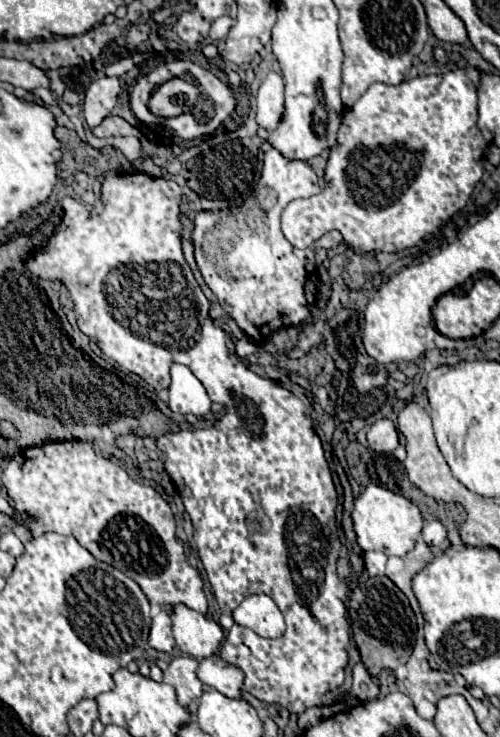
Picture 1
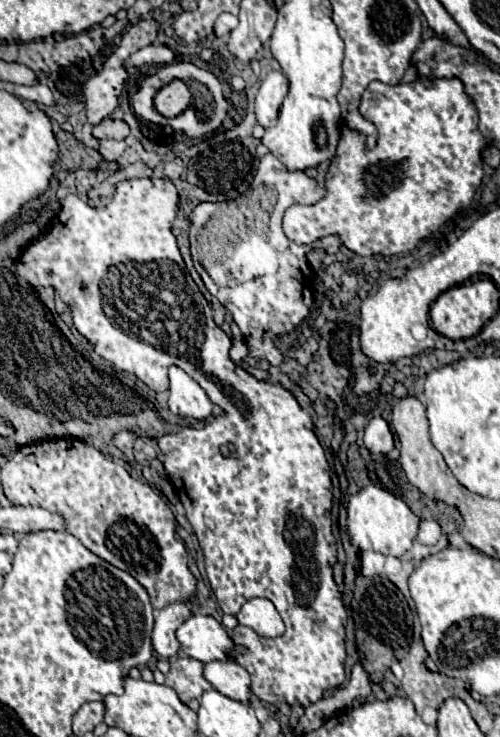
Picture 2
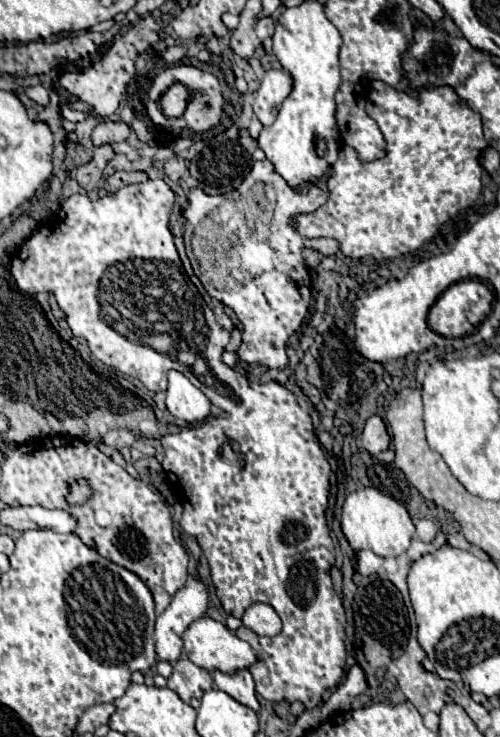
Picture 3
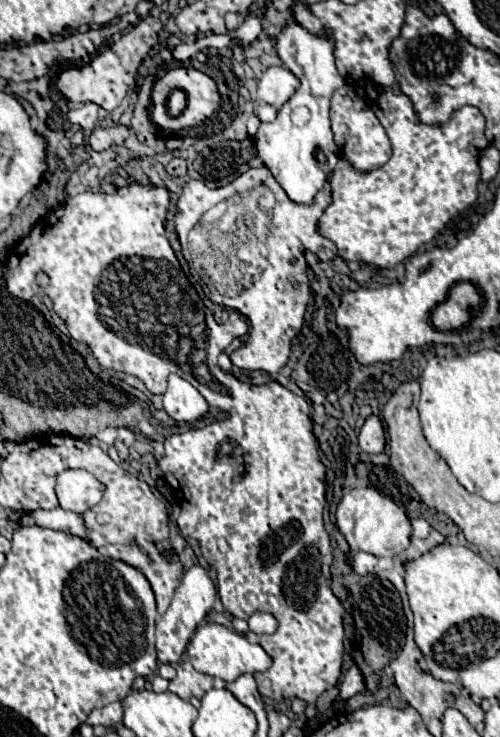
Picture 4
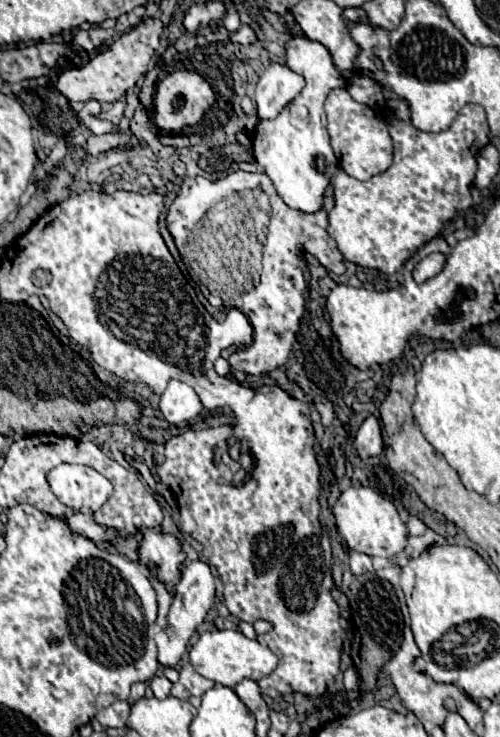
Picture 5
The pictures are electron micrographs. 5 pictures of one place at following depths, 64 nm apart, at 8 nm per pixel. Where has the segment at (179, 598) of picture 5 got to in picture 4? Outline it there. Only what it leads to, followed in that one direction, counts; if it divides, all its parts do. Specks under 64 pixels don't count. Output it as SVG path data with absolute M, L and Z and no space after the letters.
M196 564L184 572L182 584L176 588L176 594L172 598L172 604L168 606L166 614L158 618L156 622L156 652L158 652L158 662L162 664L178 664L182 660L182 654L186 650L188 640L192 638L194 628L206 618L208 610L212 608L216 598L216 588L208 576L208 572Z

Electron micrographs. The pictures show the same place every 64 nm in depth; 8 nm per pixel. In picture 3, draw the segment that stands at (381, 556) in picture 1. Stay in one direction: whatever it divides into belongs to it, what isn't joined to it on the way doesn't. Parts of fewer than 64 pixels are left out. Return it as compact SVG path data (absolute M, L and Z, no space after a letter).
M360 550L356 554L356 560L358 560L358 572L362 576L374 574L382 566L382 562L384 562L384 558L380 558L380 556L376 556L374 552L368 552L368 550Z

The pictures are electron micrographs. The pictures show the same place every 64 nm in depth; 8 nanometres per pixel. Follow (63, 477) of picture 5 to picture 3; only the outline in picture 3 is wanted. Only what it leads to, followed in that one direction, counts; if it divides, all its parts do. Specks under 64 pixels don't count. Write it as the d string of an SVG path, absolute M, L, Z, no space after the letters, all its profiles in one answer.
M78 482L76 486L70 488L70 502L76 502L76 504L82 504L88 500L88 496L92 494L90 486L86 482Z

